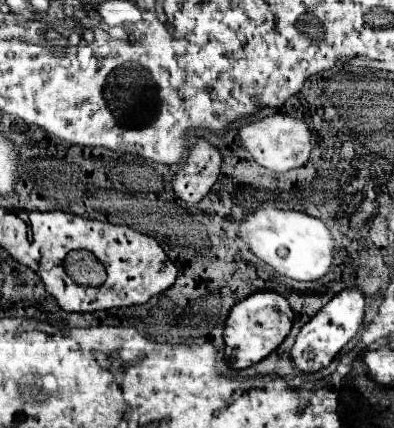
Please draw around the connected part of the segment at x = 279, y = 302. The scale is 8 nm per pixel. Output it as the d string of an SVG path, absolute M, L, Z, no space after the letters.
M260 291L254 293L242 301L238 301L224 323L224 357L234 369L246 369L276 349L280 341L290 333L292 329L294 313L288 305L288 301L272 291Z

